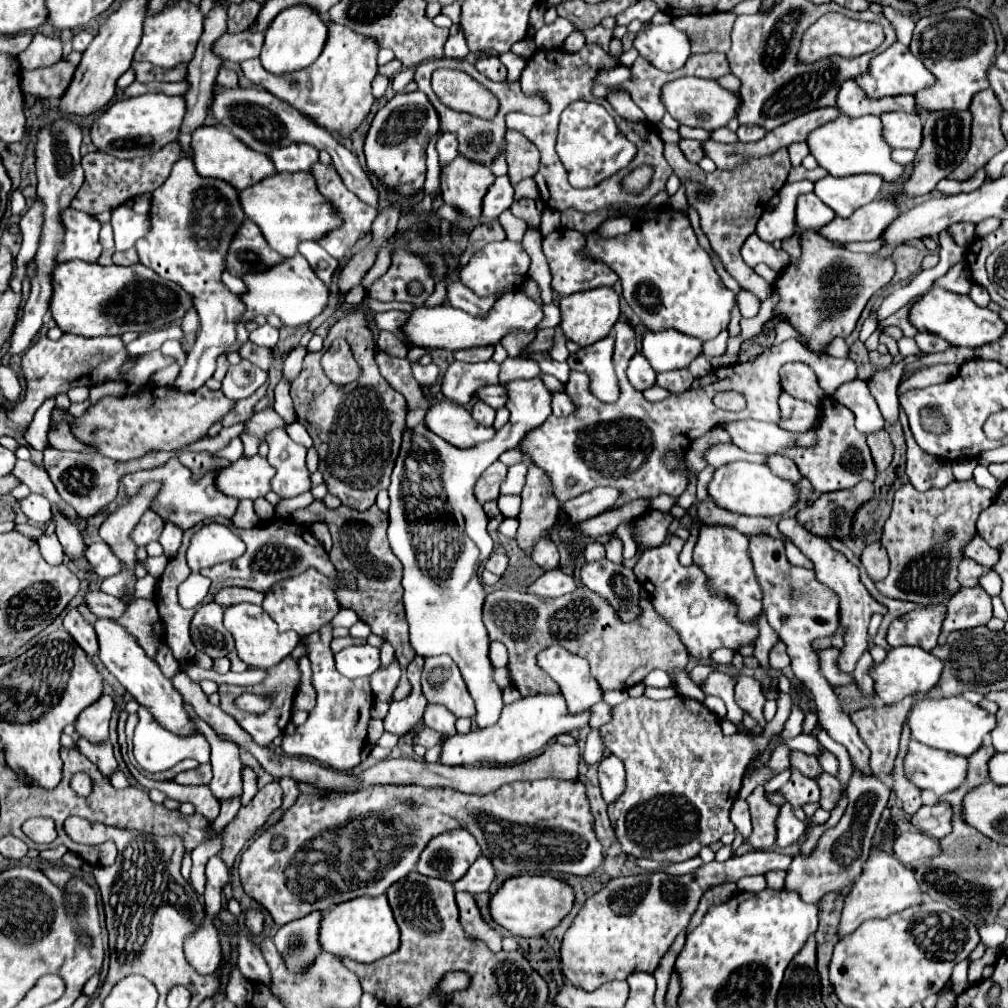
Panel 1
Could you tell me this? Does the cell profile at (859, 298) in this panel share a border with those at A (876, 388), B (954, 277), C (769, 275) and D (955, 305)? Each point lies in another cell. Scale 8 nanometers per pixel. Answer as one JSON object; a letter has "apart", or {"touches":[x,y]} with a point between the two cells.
{"A":"apart","B":"apart","C":{"touches":[775,280]},"D":"apart"}

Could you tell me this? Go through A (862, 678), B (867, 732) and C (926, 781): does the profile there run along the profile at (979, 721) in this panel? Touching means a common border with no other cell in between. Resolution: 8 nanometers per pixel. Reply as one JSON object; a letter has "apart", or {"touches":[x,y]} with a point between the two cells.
{"A":"apart","B":{"touches":[909,711]},"C":{"touches":[954,752]}}

